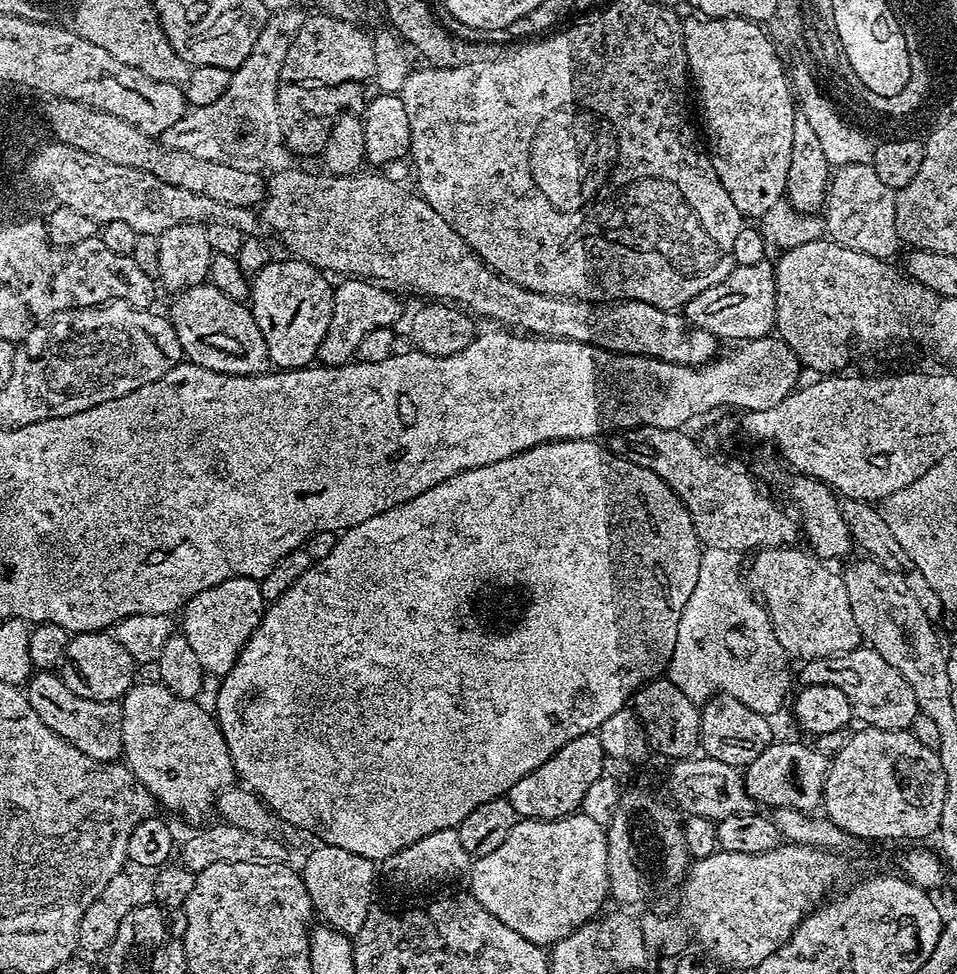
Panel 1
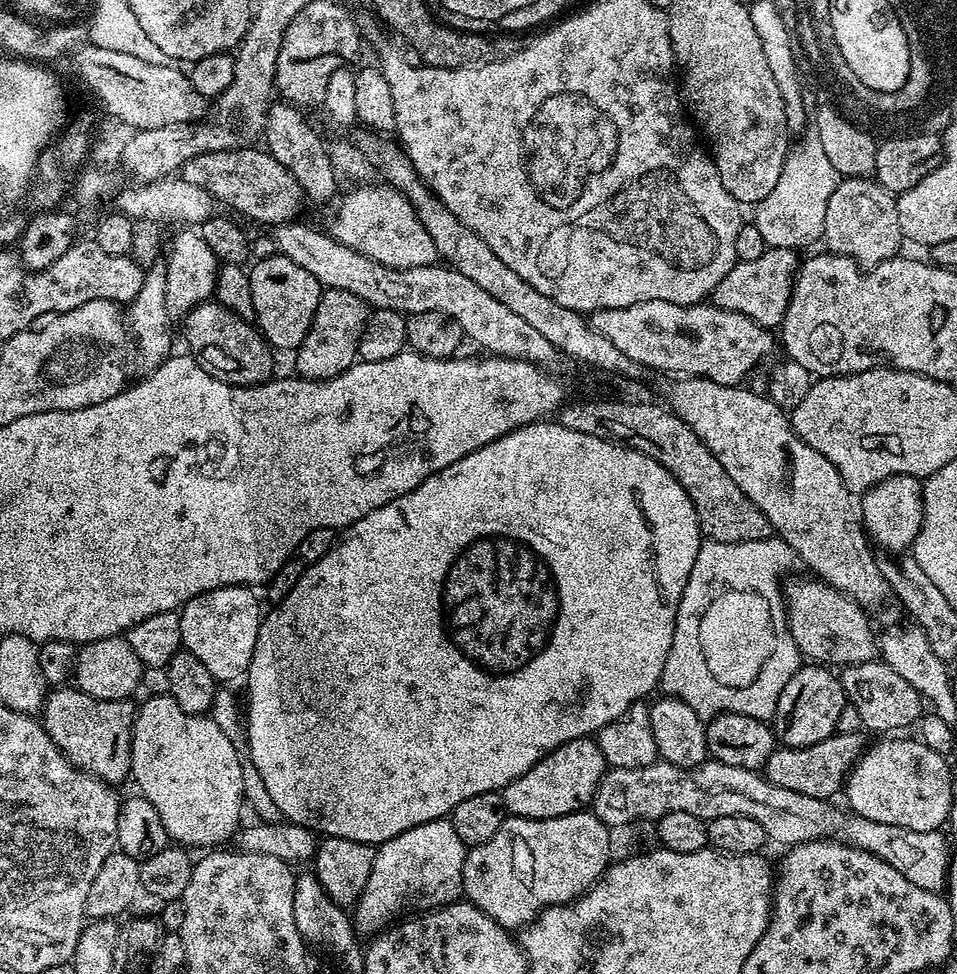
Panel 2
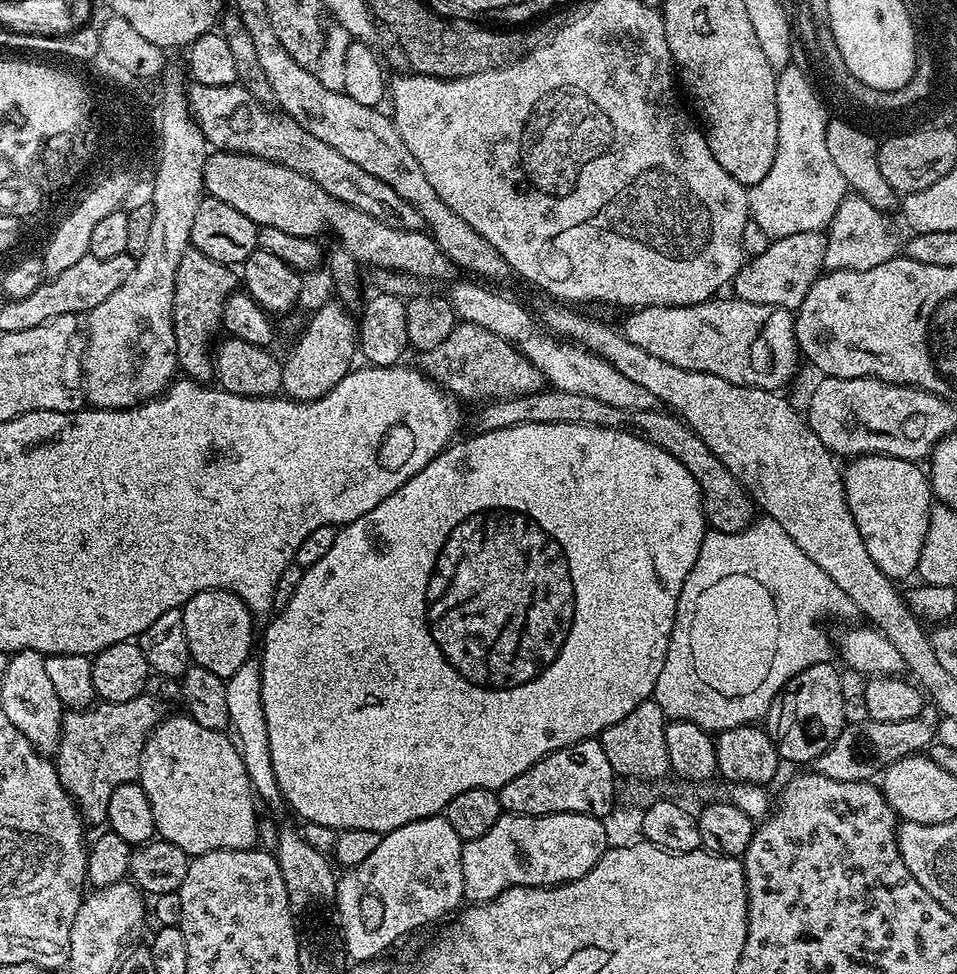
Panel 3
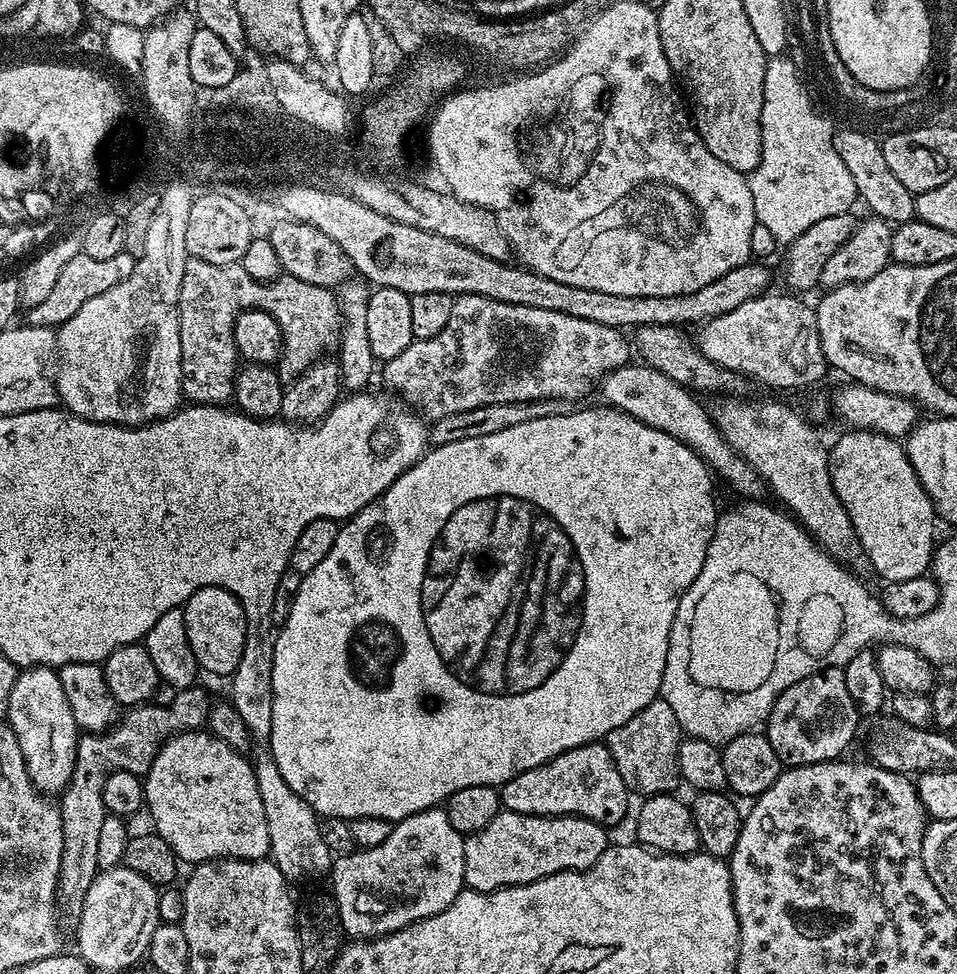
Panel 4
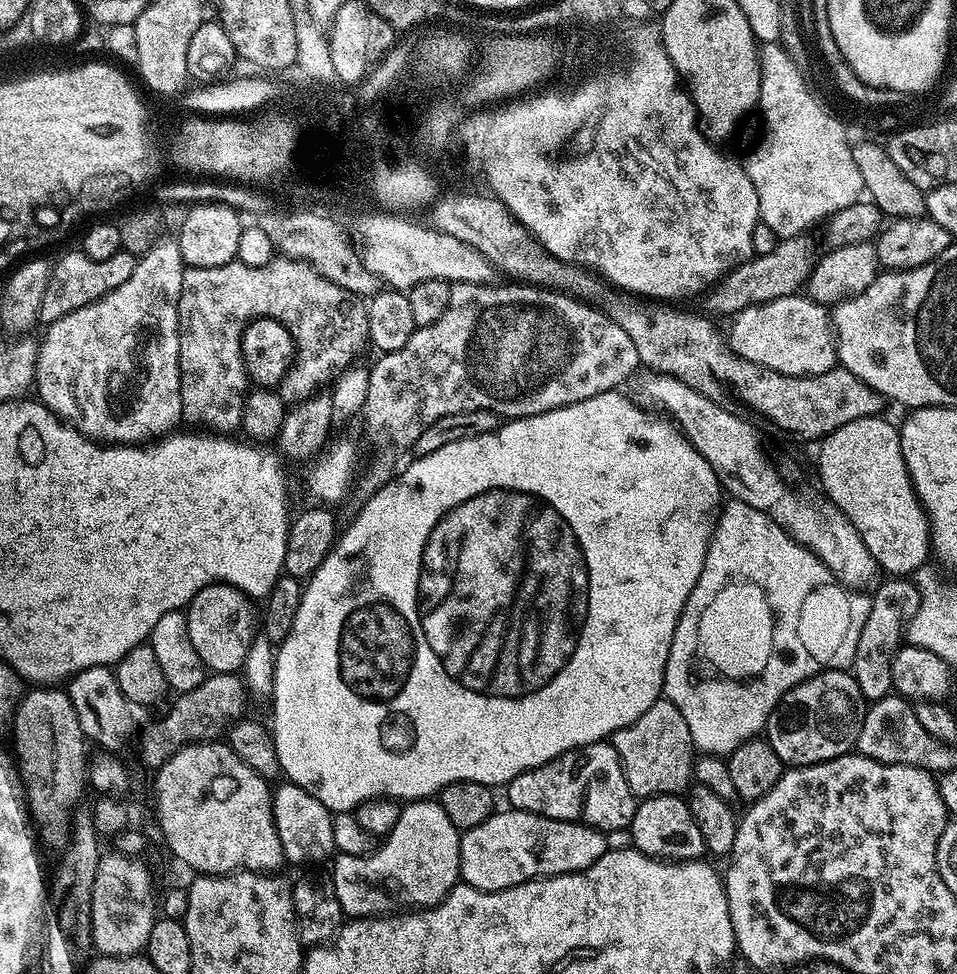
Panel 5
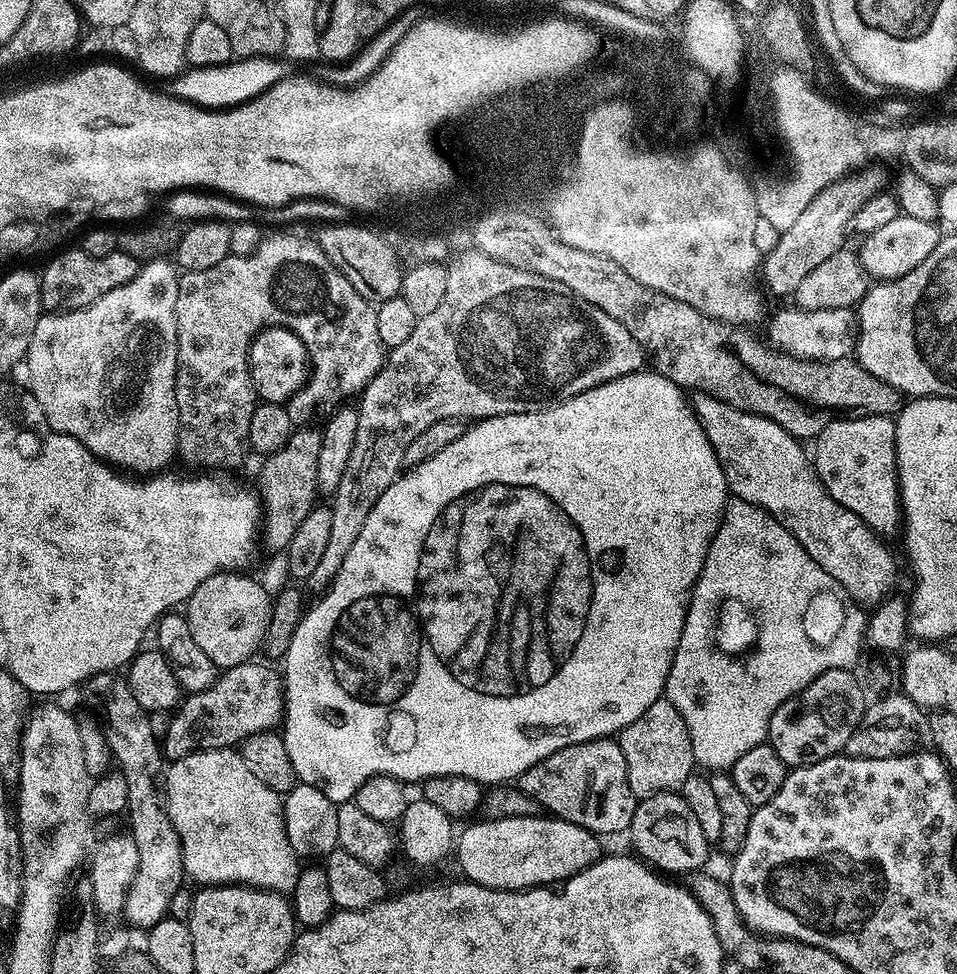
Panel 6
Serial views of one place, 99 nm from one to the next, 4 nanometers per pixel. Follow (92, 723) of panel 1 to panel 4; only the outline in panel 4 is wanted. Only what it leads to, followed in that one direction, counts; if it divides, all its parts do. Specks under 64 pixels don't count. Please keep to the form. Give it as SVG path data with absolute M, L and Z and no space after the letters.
M200 686L181 688L173 696L176 697L165 708L159 708L156 702L133 707L125 720L124 717L117 719L111 728L81 735L76 741L72 777L58 800L62 818L62 866L56 883L56 911L65 925L79 924L86 906L86 890L90 890L98 871L98 837L106 815L102 786L106 778L115 772L147 777L154 758L170 737L183 732L198 732L207 725L213 697L208 697Z

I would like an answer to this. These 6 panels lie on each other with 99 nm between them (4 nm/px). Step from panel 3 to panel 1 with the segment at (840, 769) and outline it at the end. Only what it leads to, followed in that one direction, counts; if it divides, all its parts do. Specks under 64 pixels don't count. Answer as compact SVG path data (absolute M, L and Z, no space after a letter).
M777 739L766 750L762 750L762 754L758 754L758 758L754 758L754 762L750 762L748 767L743 769L742 775L744 785L748 791L748 797L757 805L765 804L765 806L760 806L768 810L797 808L799 812L811 813L812 808L819 809L821 807L829 763L829 753L821 751L820 748L812 744L810 746L808 744L799 744L796 740Z

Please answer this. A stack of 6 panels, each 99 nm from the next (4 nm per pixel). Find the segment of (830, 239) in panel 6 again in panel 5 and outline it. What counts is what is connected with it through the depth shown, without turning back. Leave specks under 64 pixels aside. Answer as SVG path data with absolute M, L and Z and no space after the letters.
M801 234L781 239L774 250L770 250L770 254L749 258L721 280L717 280L706 296L708 308L713 312L711 315L732 318L743 308L797 295L807 285L809 274L816 269L818 251L816 252L816 244L810 237L811 235Z

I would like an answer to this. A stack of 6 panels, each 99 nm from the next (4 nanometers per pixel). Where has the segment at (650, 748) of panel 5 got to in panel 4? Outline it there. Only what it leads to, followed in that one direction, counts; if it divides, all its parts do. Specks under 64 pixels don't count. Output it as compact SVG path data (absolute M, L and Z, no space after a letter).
M657 698L650 702L630 722L622 722L606 738L610 758L614 758L614 766L618 766L618 774L622 774L622 782L629 793L641 792L641 797L663 796L675 793L676 784L681 783L678 766L678 746L682 739L680 723L674 718L674 710L670 710L670 702Z

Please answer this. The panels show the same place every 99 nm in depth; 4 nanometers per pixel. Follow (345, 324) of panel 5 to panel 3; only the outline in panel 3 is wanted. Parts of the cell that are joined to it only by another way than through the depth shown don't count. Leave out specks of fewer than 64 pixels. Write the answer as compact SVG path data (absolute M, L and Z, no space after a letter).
M189 247L178 262L178 274L174 278L174 342L176 343L176 363L179 371L189 380L208 382L214 376L214 341L221 335L226 302L238 288L238 276L229 265L206 258L198 249Z

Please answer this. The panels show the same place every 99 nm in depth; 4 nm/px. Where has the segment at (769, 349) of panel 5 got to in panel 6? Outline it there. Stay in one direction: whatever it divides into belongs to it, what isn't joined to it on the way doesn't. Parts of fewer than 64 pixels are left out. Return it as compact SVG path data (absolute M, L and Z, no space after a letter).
M795 306L776 312L767 321L767 339L783 353L807 361L847 360L855 353L858 339L858 316L853 309L814 310L805 312Z

